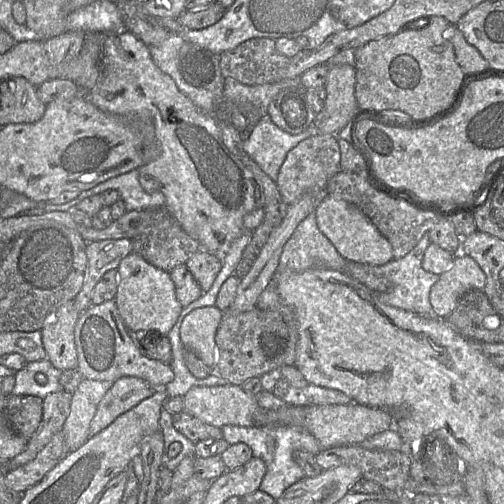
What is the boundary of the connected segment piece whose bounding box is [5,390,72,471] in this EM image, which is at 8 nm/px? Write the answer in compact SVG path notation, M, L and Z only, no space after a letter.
M64 390L50 393L44 398L42 420L38 429L28 440L25 449L5 465L7 471L16 469L35 459L52 437L61 432L70 413L71 401L72 394Z

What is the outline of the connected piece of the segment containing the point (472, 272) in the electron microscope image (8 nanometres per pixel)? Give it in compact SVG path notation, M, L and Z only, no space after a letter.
M459 253L449 269L440 275L430 292L430 303L437 317L447 318L464 294L482 290L486 274L470 256Z

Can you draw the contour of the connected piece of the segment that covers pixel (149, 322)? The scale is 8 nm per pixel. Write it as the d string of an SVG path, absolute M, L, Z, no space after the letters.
M135 252L121 260L117 271L118 287L115 302L127 330L157 330L167 336L183 309L176 298L175 285L170 273L154 267Z

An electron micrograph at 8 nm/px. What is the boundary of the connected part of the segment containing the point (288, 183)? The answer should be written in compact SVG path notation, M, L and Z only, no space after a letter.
M315 133L299 142L287 153L278 173L276 185L283 201L289 205L304 192L325 190L329 179L341 170L340 158L338 135Z

